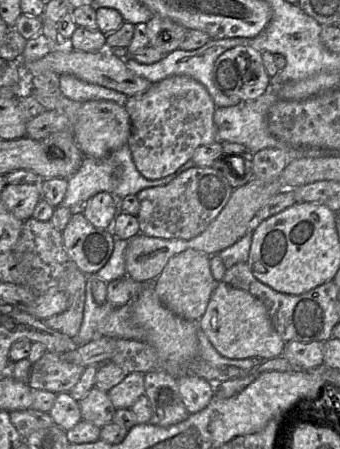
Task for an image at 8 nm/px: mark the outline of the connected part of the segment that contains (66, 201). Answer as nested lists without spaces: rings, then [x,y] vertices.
[[[126,144],[113,151],[109,156],[103,159],[84,157],[78,171],[67,179],[67,191],[62,203],[59,206],[64,206],[73,210],[81,209],[88,199],[99,192],[107,192],[116,200],[122,200],[128,195],[137,195],[144,189],[167,185],[176,179],[180,174],[193,167],[195,167],[195,164],[191,159],[182,165],[175,173],[165,178],[161,178],[159,180],[147,180],[137,170],[131,151]]]

